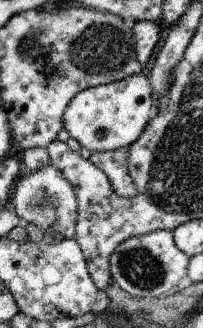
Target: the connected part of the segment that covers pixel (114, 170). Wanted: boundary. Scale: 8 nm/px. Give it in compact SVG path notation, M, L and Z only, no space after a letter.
M127 147L116 151L93 152L89 159L98 169L109 175L116 193L124 197L129 197L132 189L132 178L128 173L129 151Z

